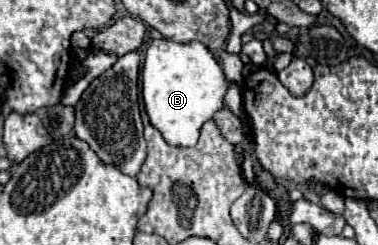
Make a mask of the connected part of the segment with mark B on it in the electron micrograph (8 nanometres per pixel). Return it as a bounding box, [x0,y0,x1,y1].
[142,39,232,147]

